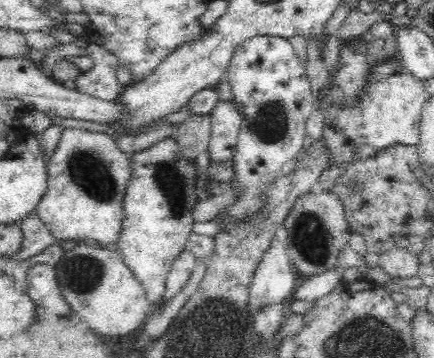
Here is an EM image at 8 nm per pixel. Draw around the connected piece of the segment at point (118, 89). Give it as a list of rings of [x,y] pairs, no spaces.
[[[94,42],[88,43],[86,50],[87,55],[92,58],[92,67],[80,72],[75,79],[76,89],[80,93],[106,101],[118,99],[123,91],[123,85],[116,78],[119,59]]]

